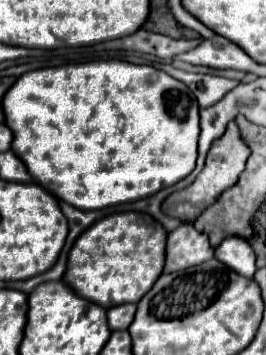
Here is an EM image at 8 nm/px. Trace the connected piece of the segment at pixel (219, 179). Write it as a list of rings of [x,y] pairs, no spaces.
[[[234,121],[228,123],[226,133],[212,143],[212,147],[210,147],[210,151],[208,151],[208,157],[206,157],[206,165],[204,165],[204,169],[200,171],[200,175],[196,177],[196,181],[194,181],[192,185],[188,185],[186,189],[174,191],[172,195],[168,195],[166,201],[162,203],[162,211],[164,211],[166,215],[178,217],[178,219],[182,219],[182,221],[196,221],[196,217],[198,217],[206,207],[210,207],[210,205],[220,197],[220,193],[224,193],[228,187],[232,187],[232,185],[238,181],[240,173],[244,171],[244,165],[246,165],[248,155],[250,155],[250,149],[248,149],[248,145],[244,143],[244,139],[240,137],[238,125],[236,125]]]

